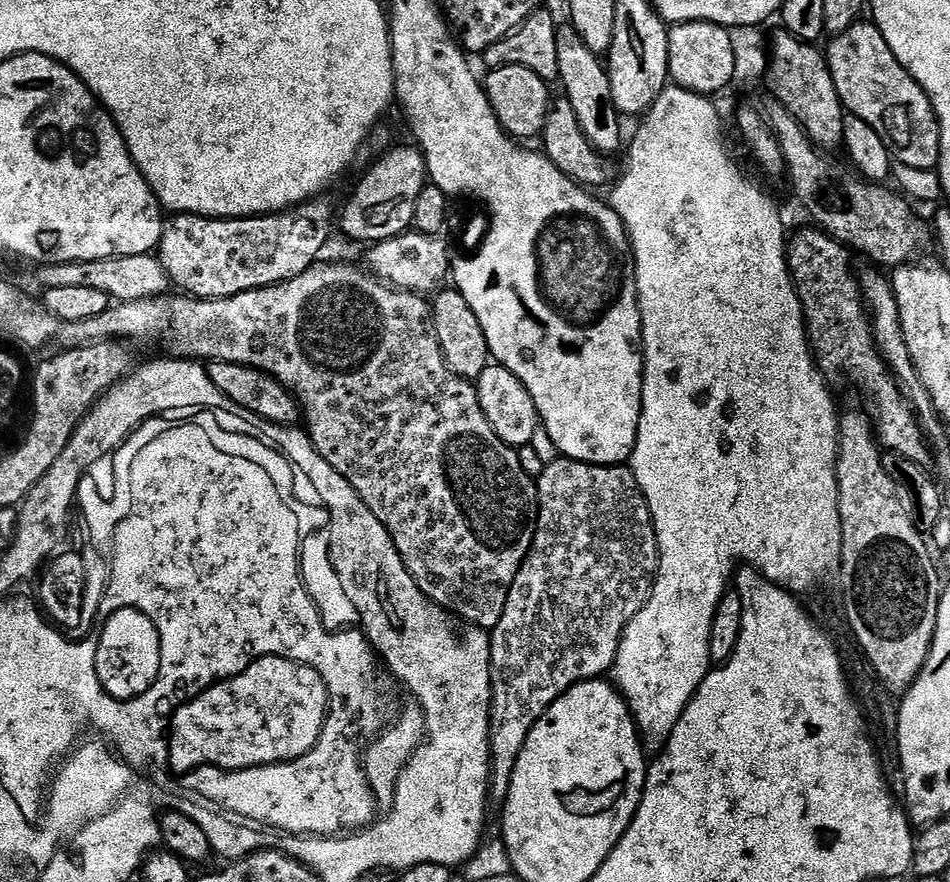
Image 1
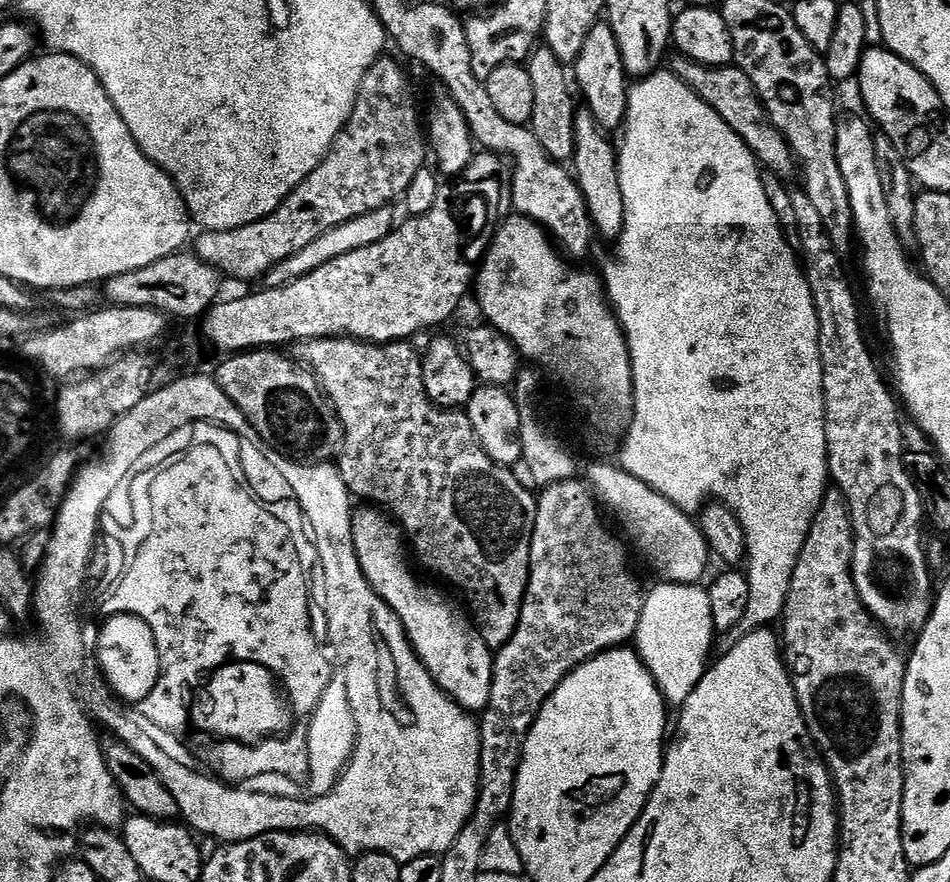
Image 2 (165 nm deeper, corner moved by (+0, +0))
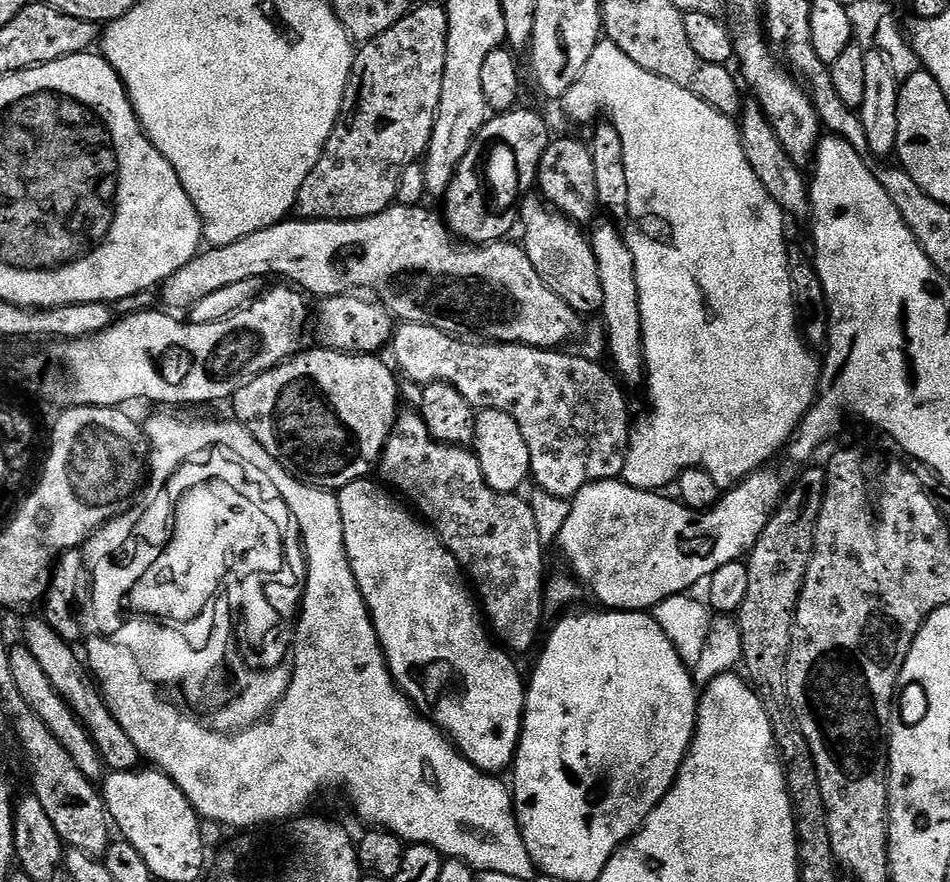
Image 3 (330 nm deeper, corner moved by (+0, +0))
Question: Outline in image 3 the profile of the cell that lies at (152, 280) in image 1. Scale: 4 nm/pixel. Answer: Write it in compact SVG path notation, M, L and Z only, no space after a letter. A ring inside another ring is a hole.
M396 202L393 203L391 208L382 210L382 214L374 214L370 218L362 218L361 220L301 220L299 218L285 218L266 230L246 234L246 238L242 238L238 242L230 242L226 246L209 247L207 249L209 252L207 250L201 251L190 262L186 262L186 266L182 266L182 270L170 274L170 278L164 281L159 289L159 292L161 291L160 296L164 299L165 305L163 304L163 307L168 310L176 310L172 308L190 310L194 306L194 302L202 302L202 298L207 298L209 294L215 294L217 290L222 290L226 286L232 285L233 282L246 282L246 278L285 276L288 279L285 281L299 286L305 293L311 294L313 292L316 298L343 296L353 290L360 290L356 288L369 288L370 291L377 292L377 294L372 294L378 297L379 303L383 304L397 321L406 324L434 326L446 334L461 338L479 338L481 341L493 344L525 344L531 348L556 350L567 345L564 344L567 340L572 340L579 334L580 320L582 320L581 313L576 312L570 306L566 306L566 302L562 302L562 298L558 298L558 294L554 294L554 290L550 290L550 286L546 286L546 282L542 282L542 278L538 278L538 270L534 270L530 258L524 253L523 247L519 243L501 242L498 244L481 244L479 246L465 244L448 231L448 225L445 224L444 217L439 211L431 212L430 209L424 207Z

